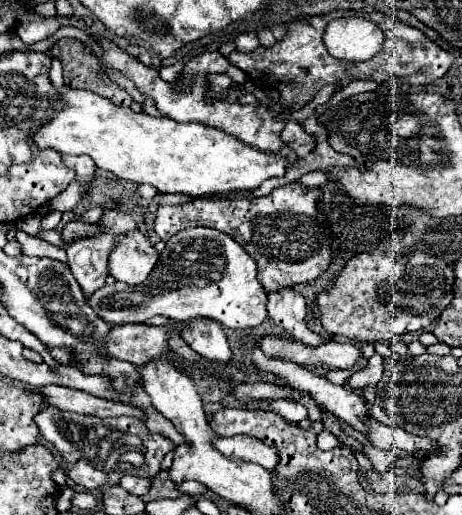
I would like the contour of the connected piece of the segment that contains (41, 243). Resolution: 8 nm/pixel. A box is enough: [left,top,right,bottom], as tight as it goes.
[16,230,68,264]

